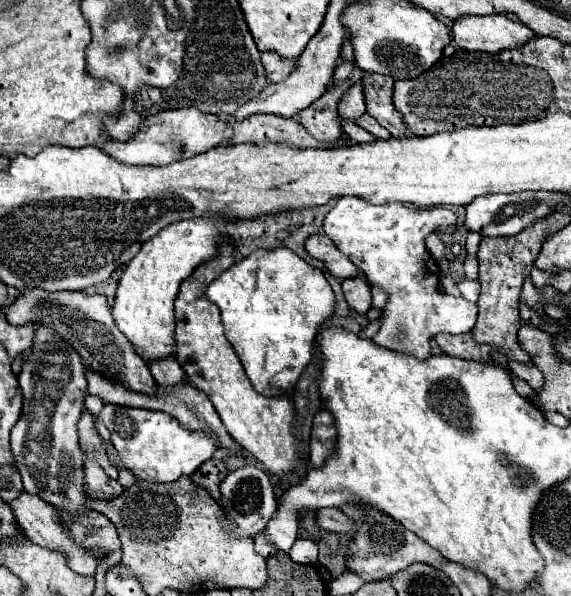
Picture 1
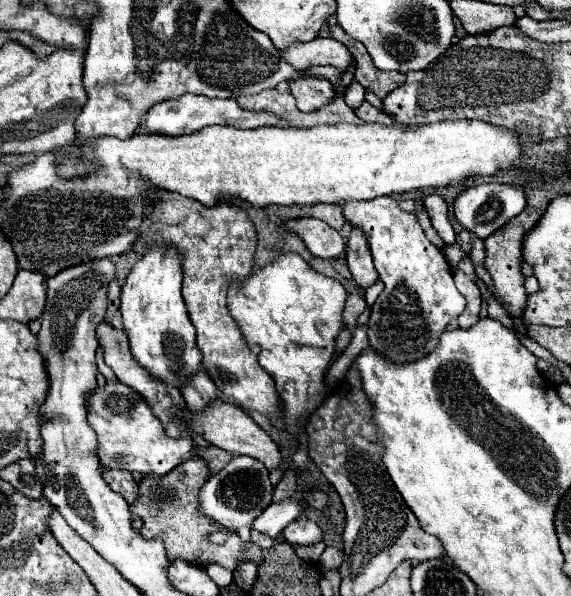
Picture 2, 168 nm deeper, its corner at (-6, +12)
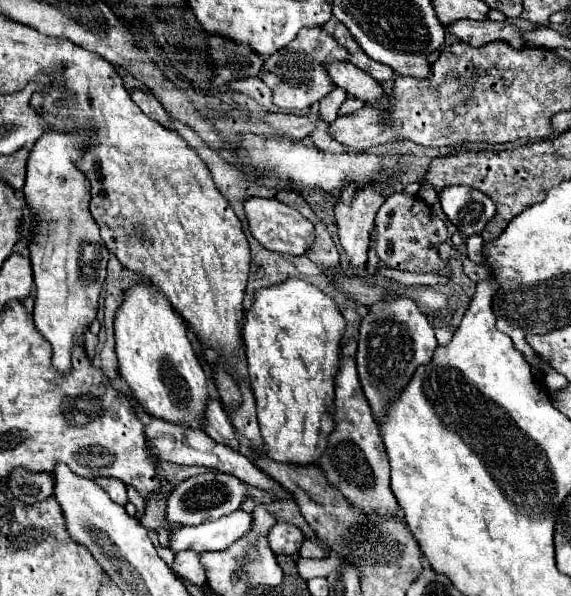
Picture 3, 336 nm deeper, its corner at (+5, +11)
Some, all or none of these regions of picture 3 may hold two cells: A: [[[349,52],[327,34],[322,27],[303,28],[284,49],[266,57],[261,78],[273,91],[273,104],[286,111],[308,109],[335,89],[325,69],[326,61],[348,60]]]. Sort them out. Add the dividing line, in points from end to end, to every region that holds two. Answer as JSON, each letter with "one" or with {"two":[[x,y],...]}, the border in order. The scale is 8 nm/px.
{"A":"one"}

